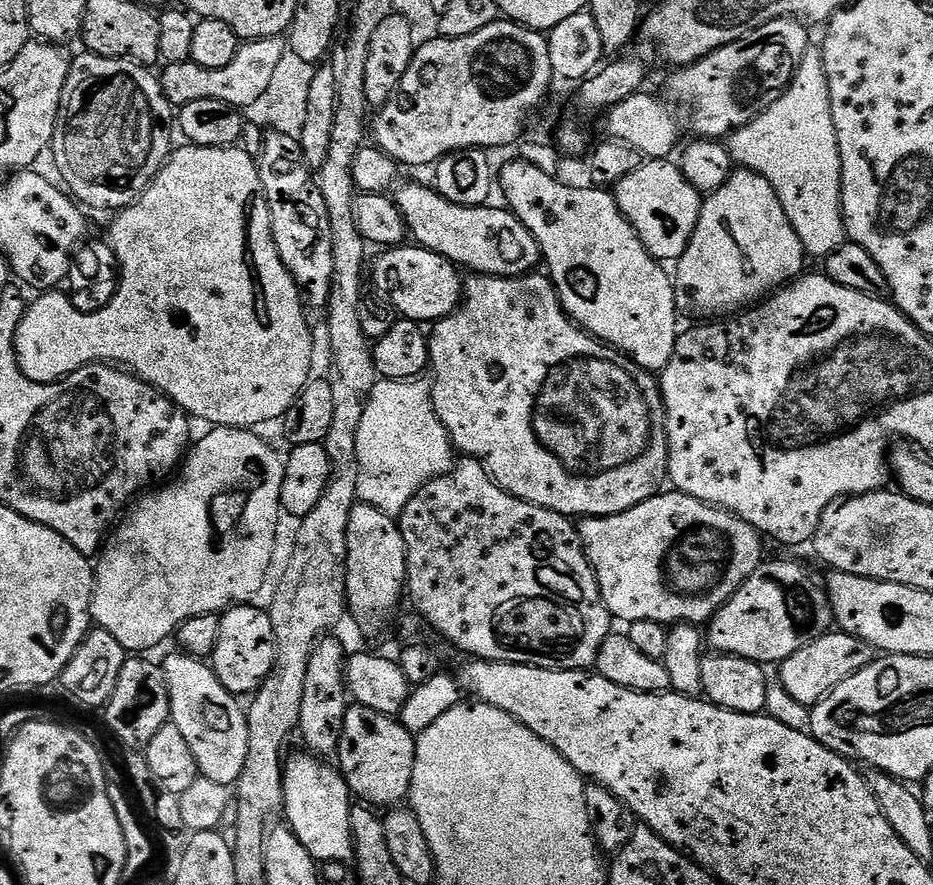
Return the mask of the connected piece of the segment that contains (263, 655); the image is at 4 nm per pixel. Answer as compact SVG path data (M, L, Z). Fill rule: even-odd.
M252 602L237 604L220 616L218 642L210 657L212 671L222 686L226 686L226 690L237 698L248 698L259 692L276 661L274 626L267 611L256 606Z

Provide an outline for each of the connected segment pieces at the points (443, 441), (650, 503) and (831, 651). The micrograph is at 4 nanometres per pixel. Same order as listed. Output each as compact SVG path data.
M428 378L415 380L377 379L368 404L358 425L358 494L357 501L369 504L386 515L398 518L406 504L418 494L422 486L434 478L446 474L454 467L454 449L448 439L446 426L438 418L432 401L432 381Z
M675 490L661 491L617 516L581 519L578 531L580 544L600 587L600 599L617 621L649 620L665 626L679 623L707 625L762 563L762 537L756 529L739 520L733 512Z
M829 630L817 640L811 640L802 650L794 650L790 658L781 660L778 665L778 682L794 698L794 702L802 702L809 706L815 706L820 700L835 690L839 684L846 682L858 670L862 670L874 659L874 649L862 638L851 636L839 630Z

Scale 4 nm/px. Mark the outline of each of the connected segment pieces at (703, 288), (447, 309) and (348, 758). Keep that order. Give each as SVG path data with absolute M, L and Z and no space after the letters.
M740 168L733 171L731 178L717 192L711 193L701 203L698 226L690 238L688 249L680 255L679 261L675 265L675 268L677 267L676 272L674 268L676 307L683 315L685 312L686 315L693 316L696 319L693 321L696 322L712 322L717 318L727 317L729 314L743 313L745 310L751 309L765 298L773 295L777 290L791 284L793 280L797 279L805 271L804 260L806 261L806 253L802 242L798 238L798 234L794 234L794 226L790 226L790 218L786 218L786 210L782 210L782 202L778 202L778 194L774 194L774 186L770 186L770 182L766 182L766 178L762 178L762 174L751 172L748 168Z
M408 247L381 251L373 264L371 261L370 284L376 287L375 295L391 304L405 320L435 322L446 318L462 303L462 276L456 273L457 265L428 248Z
M353 703L344 715L340 747L334 756L340 759L339 770L357 801L388 810L409 799L414 778L416 736L407 732L397 717L378 714L378 710Z

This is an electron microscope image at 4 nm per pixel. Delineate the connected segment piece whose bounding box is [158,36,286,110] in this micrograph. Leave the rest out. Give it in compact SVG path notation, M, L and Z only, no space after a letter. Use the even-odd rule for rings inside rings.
M284 36L249 40L241 43L240 52L234 58L234 62L230 62L230 66L222 66L222 70L206 70L191 62L187 64L174 62L163 65L164 73L161 71L158 79L164 91L164 97L172 103L173 109L185 108L190 102L217 100L226 102L231 108L245 110L269 89L274 70L277 69L285 49Z

